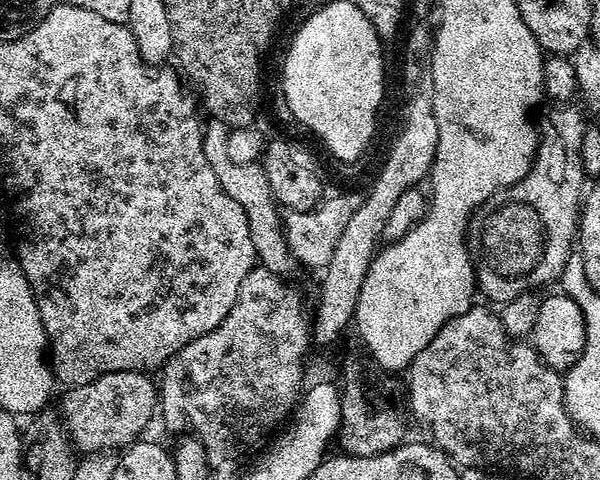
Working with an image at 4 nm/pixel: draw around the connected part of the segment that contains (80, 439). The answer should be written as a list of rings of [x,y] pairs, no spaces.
[[[139,370],[107,372],[99,380],[66,389],[59,413],[74,451],[82,455],[117,452],[138,441],[159,410],[159,386],[149,378],[148,373]]]

